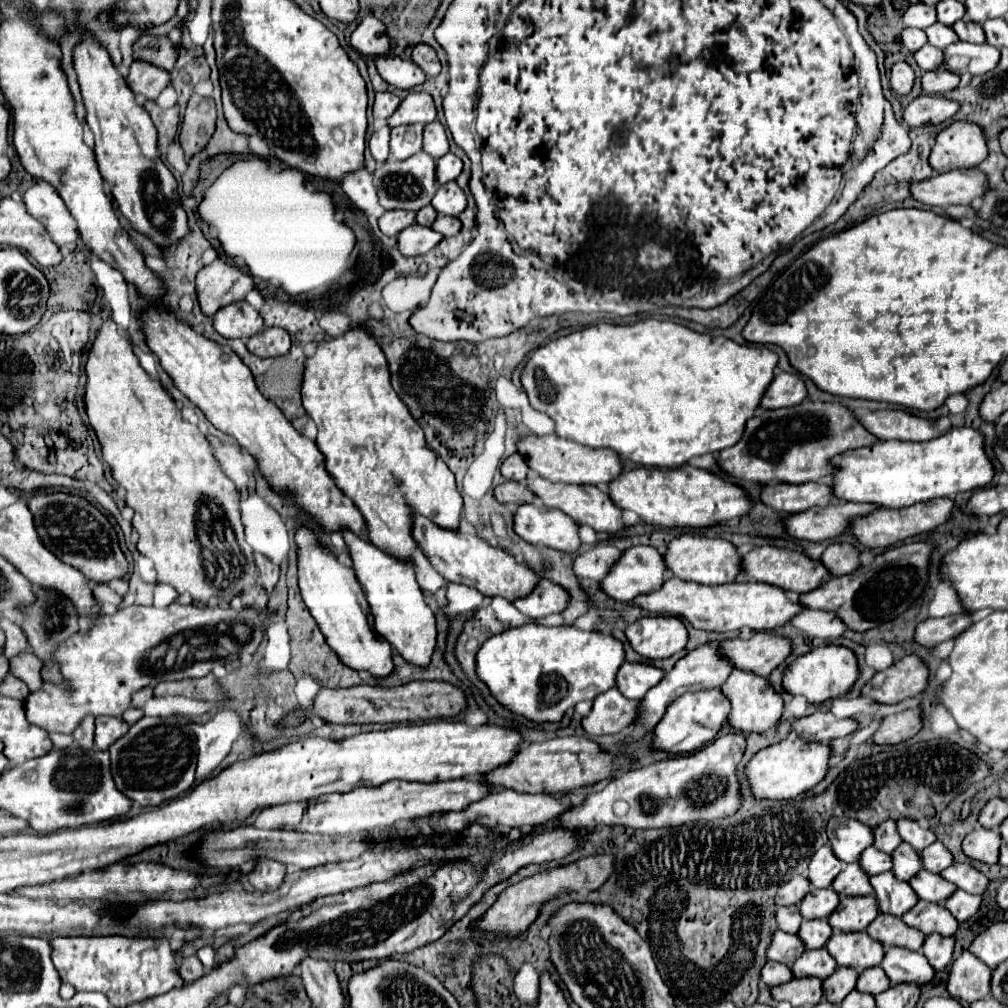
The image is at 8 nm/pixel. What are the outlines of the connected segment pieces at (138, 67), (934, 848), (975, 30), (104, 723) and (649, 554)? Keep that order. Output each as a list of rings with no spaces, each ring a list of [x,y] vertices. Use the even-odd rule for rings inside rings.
[[[134,60],[126,76],[126,84],[132,92],[144,94],[148,100],[156,100],[158,94],[170,84],[170,72],[144,60]]]
[[[934,842],[920,852],[920,860],[922,860],[924,870],[940,874],[944,868],[948,868],[952,864],[952,854],[946,850],[946,846],[942,842]]]
[[[962,18],[956,24],[952,24],[952,30],[958,34],[958,38],[962,42],[972,42],[972,44],[984,44],[986,42],[982,26],[972,22],[972,20],[968,20],[968,18]]]
[[[98,716],[96,718],[96,732],[94,732],[94,746],[96,750],[108,750],[112,742],[128,732],[128,724],[122,718],[114,716]]]
[[[632,546],[622,552],[610,572],[600,580],[600,590],[618,602],[630,602],[634,596],[660,588],[664,574],[664,558],[656,548]]]

